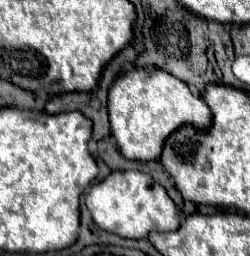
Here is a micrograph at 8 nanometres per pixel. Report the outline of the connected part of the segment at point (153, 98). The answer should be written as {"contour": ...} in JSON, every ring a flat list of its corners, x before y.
{"contour":[[135,68,121,78,109,90,109,122,111,134,119,146,119,152,129,160,157,160,165,138,187,124,207,128,211,112,207,104,193,96,185,82,159,68]]}

